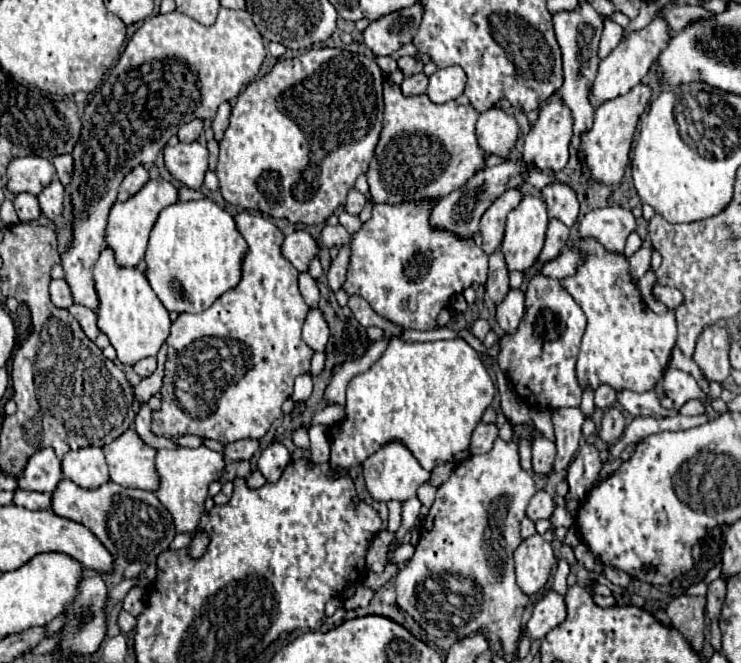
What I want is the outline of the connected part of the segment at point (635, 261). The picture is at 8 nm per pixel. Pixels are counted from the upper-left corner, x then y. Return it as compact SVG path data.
M640 248L634 252L634 256L630 256L630 276L634 282L638 282L650 270L650 254L650 248Z

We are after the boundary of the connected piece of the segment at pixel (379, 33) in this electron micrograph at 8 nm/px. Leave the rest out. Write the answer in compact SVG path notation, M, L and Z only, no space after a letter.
M412 4L408 8L386 14L374 22L370 22L364 30L364 42L374 54L388 56L404 44L410 44L418 26L422 22L422 4Z

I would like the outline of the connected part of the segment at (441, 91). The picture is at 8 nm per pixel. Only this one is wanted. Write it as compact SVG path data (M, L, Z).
M448 66L430 76L426 94L430 96L432 102L442 104L442 102L458 98L464 92L464 86L466 86L464 70L460 66Z

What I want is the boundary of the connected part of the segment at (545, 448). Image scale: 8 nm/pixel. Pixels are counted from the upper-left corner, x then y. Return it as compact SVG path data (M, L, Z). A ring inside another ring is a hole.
M536 438L532 442L532 470L540 476L550 476L552 474L552 464L556 456L556 446L554 442L542 438Z

